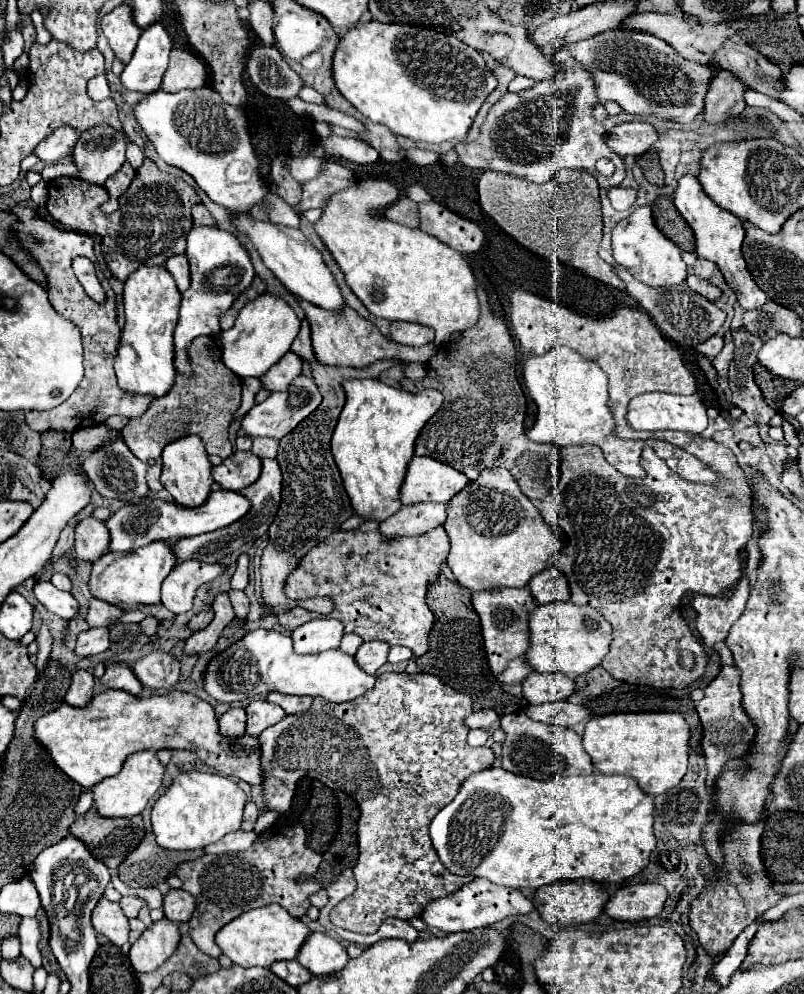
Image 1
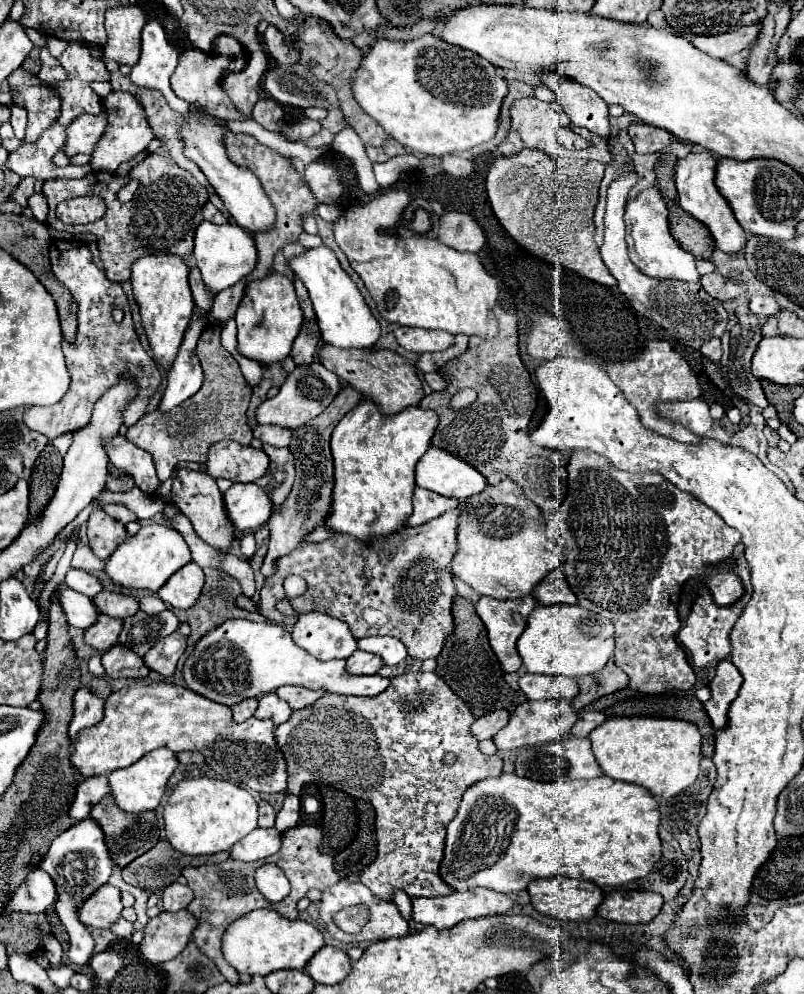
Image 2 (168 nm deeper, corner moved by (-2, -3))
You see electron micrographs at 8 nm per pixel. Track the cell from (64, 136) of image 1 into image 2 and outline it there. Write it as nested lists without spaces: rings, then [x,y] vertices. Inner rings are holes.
[[[81,115],[77,117],[67,131],[67,145],[65,145],[65,153],[69,157],[77,155],[77,153],[85,153],[91,155],[95,145],[101,141],[103,133],[107,129],[107,115]]]

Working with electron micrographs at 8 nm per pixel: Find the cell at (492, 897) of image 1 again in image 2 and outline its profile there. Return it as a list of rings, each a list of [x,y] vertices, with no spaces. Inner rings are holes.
[[[477,889],[477,891],[463,891],[463,893],[451,893],[445,897],[413,897],[411,899],[411,919],[423,925],[435,925],[439,929],[449,929],[455,923],[461,923],[465,919],[477,919],[483,915],[501,915],[509,913],[509,909],[515,905],[513,899],[509,899],[503,893]]]

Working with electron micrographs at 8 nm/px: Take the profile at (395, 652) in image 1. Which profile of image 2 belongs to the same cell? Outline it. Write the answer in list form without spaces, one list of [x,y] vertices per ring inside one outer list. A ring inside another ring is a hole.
[[[367,637],[359,639],[359,649],[375,653],[383,659],[385,665],[397,665],[407,657],[405,645],[395,637]]]

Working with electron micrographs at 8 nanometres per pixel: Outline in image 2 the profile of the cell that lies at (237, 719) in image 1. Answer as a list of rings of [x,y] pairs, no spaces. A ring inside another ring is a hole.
[[[245,699],[245,701],[237,703],[237,705],[233,705],[231,709],[233,709],[233,715],[235,715],[235,721],[241,723],[241,721],[249,719],[249,717],[255,713],[255,709],[257,709],[257,699]]]

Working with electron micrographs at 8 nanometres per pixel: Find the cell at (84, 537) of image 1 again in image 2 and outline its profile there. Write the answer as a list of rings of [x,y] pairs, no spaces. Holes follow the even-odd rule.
[[[95,509],[87,521],[87,537],[93,553],[99,559],[109,559],[129,535],[121,521],[109,517],[103,509]]]

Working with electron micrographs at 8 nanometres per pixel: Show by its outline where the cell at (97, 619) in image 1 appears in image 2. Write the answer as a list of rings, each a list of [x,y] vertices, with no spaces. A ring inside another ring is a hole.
[[[113,591],[97,593],[93,597],[93,603],[97,605],[97,609],[101,613],[107,613],[107,615],[113,615],[119,619],[127,619],[139,611],[139,601],[135,601],[129,595],[121,595],[121,593],[113,593]]]

